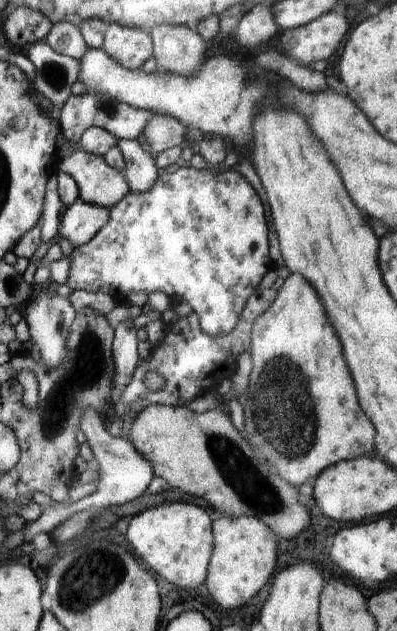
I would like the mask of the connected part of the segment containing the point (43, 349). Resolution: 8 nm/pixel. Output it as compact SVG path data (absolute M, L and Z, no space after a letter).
M40 293L29 298L25 307L21 308L21 313L29 327L30 339L39 347L41 359L51 371L57 371L68 355L66 342L70 333L70 326L76 317L71 302L67 297L58 294L51 296L49 293Z

